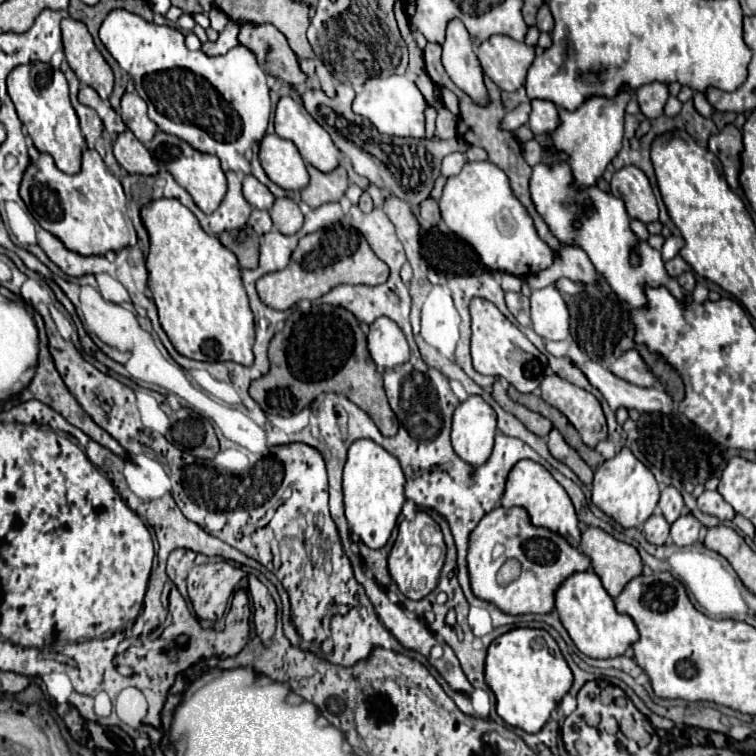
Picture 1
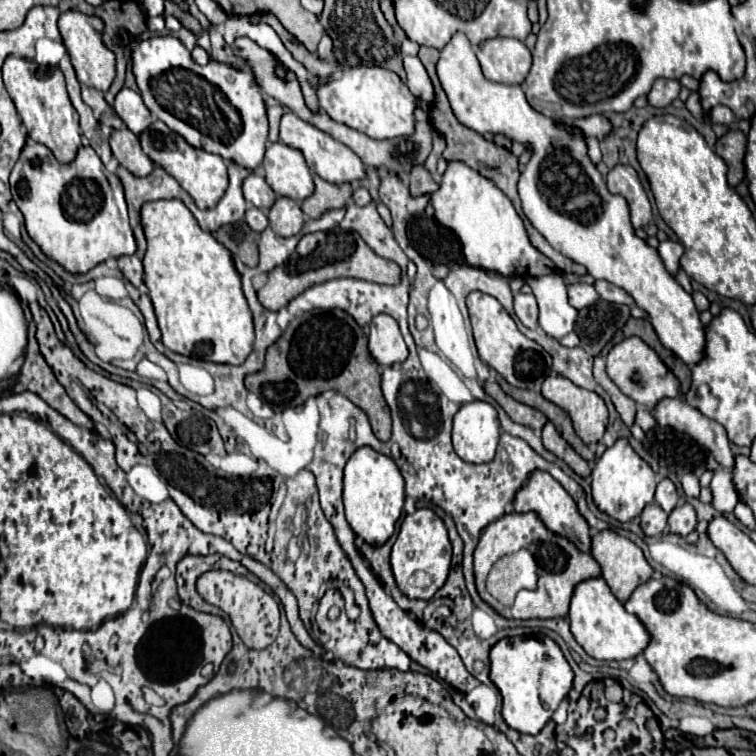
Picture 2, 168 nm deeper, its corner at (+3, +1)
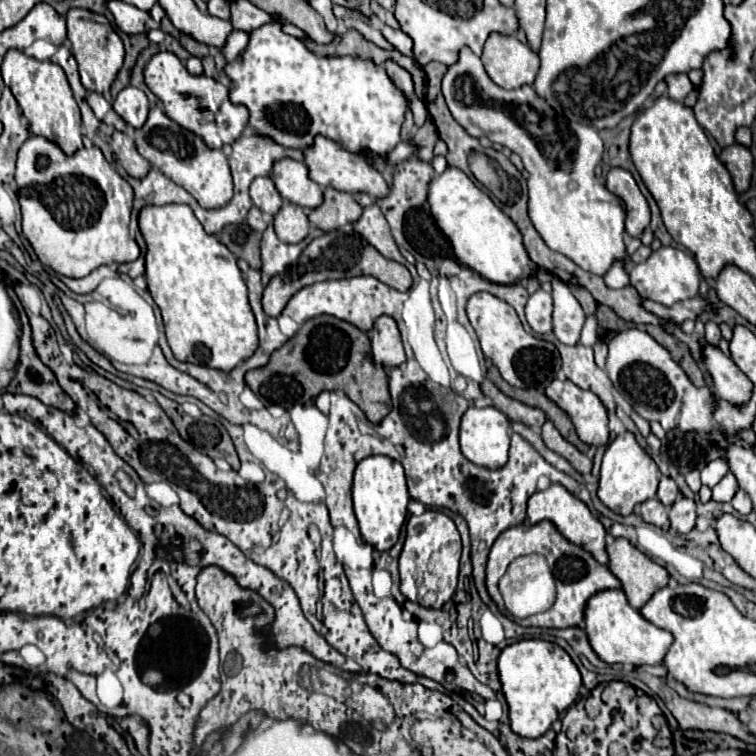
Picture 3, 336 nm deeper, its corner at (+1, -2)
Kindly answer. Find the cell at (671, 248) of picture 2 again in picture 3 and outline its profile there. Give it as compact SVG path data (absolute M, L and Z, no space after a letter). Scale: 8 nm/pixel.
M662 246L660 250L652 252L646 262L636 264L630 270L630 284L638 290L642 298L650 298L650 300L670 306L678 300L688 300L698 294L700 274L698 274L696 260L688 252L672 248L672 246Z

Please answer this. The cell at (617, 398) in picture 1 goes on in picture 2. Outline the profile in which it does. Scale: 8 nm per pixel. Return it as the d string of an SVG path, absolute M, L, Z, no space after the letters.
M662 399L652 409L652 415L660 425L668 425L676 431L690 435L694 441L704 445L714 455L722 469L732 471L734 453L730 449L726 429L720 423L704 417L698 409L690 407L682 399Z

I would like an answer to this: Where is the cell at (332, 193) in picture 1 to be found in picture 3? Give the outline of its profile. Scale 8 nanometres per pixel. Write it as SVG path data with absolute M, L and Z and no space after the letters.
M334 188L324 190L324 202L308 212L308 220L324 232L340 228L348 222L358 220L362 214L362 206L354 200L352 194L340 192Z

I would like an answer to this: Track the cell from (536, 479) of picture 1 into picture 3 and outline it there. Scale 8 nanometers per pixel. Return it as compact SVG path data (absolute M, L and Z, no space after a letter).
M550 484L548 490L536 492L530 496L530 500L528 500L528 522L536 524L540 520L550 520L566 540L570 540L572 544L578 544L580 548L586 548L586 552L590 552L600 564L608 564L604 526L600 524L598 518L592 516L588 506L582 500L578 500L576 496L572 496L562 484Z

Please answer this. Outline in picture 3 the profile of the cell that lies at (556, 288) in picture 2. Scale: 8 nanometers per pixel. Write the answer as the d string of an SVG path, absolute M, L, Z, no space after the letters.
M556 276L552 278L552 298L554 298L552 326L554 326L556 338L564 344L576 344L586 316L578 300L570 292L570 286L558 280Z

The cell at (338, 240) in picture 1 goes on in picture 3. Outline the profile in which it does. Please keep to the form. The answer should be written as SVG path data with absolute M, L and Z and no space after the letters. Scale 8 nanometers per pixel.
M326 232L320 238L314 238L304 250L302 256L298 258L298 262L294 266L290 266L288 270L284 270L282 274L276 274L270 284L264 288L264 296L262 296L262 306L264 312L268 316L280 316L280 312L284 310L284 306L288 304L288 300L292 298L292 294L296 294L300 288L316 284L316 282L324 282L324 280L338 280L338 278L352 278L352 276L374 276L380 282L406 292L412 284L410 272L406 266L384 258L374 246L370 246L362 236L358 234L342 234L342 232Z

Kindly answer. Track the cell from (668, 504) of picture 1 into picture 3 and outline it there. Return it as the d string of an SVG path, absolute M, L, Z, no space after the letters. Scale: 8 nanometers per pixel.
M662 476L660 478L660 486L658 486L658 500L666 506L666 508L670 508L672 504L674 504L674 500L676 500L676 496L680 494L680 490L678 490L678 486L674 484L674 480L672 478L668 478L668 476Z

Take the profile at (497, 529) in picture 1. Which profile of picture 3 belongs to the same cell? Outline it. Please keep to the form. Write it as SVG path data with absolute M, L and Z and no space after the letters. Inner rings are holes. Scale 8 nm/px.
M542 520L538 524L518 524L512 526L508 530L504 530L496 542L490 548L490 556L488 556L488 564L486 564L486 588L490 598L496 602L498 610L508 616L510 620L514 620L520 626L540 626L540 628L570 628L570 626L580 626L582 624L582 612L586 606L586 600L600 592L600 590L608 590L608 588L620 588L620 580L608 570L608 566L600 564L594 560L594 556L590 552L586 552L584 548L568 542L556 528L554 524L550 524L548 520ZM524 554L542 554L550 568L554 570L554 580L556 580L556 600L554 604L540 614L528 616L524 620L514 618L510 612L506 612L502 596L498 592L498 580L502 578L502 574L506 572L508 564Z

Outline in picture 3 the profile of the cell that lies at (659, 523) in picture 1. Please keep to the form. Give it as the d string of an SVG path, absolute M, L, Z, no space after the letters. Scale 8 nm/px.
M650 498L646 502L640 504L640 516L644 522L652 524L652 526L658 526L662 530L668 530L668 512L666 508L662 506L662 502L658 498Z

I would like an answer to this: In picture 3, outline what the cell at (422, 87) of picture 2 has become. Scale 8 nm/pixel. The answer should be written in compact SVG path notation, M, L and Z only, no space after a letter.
M374 16L371 25L356 17L344 18L344 24L346 24L348 28L357 30L366 40L373 42L381 49L394 49L394 47L383 37L379 28L382 28L384 24L376 16Z

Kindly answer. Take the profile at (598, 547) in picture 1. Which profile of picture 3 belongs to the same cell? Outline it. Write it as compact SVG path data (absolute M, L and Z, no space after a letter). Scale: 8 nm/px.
M616 538L612 544L606 546L606 552L608 552L608 558L610 558L608 568L622 582L622 590L624 590L624 594L628 598L628 604L632 608L640 610L646 604L646 600L650 600L650 596L656 590L660 590L660 588L664 588L668 584L668 572L666 572L666 568L662 568L660 564L652 562L646 554L642 554L626 538Z

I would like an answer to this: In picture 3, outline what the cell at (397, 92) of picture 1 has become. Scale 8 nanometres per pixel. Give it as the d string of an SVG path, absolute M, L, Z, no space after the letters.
M266 24L252 32L248 48L226 66L226 76L236 84L230 92L234 104L244 104L250 110L250 126L286 148L304 150L312 144L316 134L336 140L346 150L358 154L362 148L370 148L376 154L390 152L400 142L400 128L406 114L406 98L394 86L384 66L372 60L334 56L324 58L306 50L306 46L282 32L280 24Z

